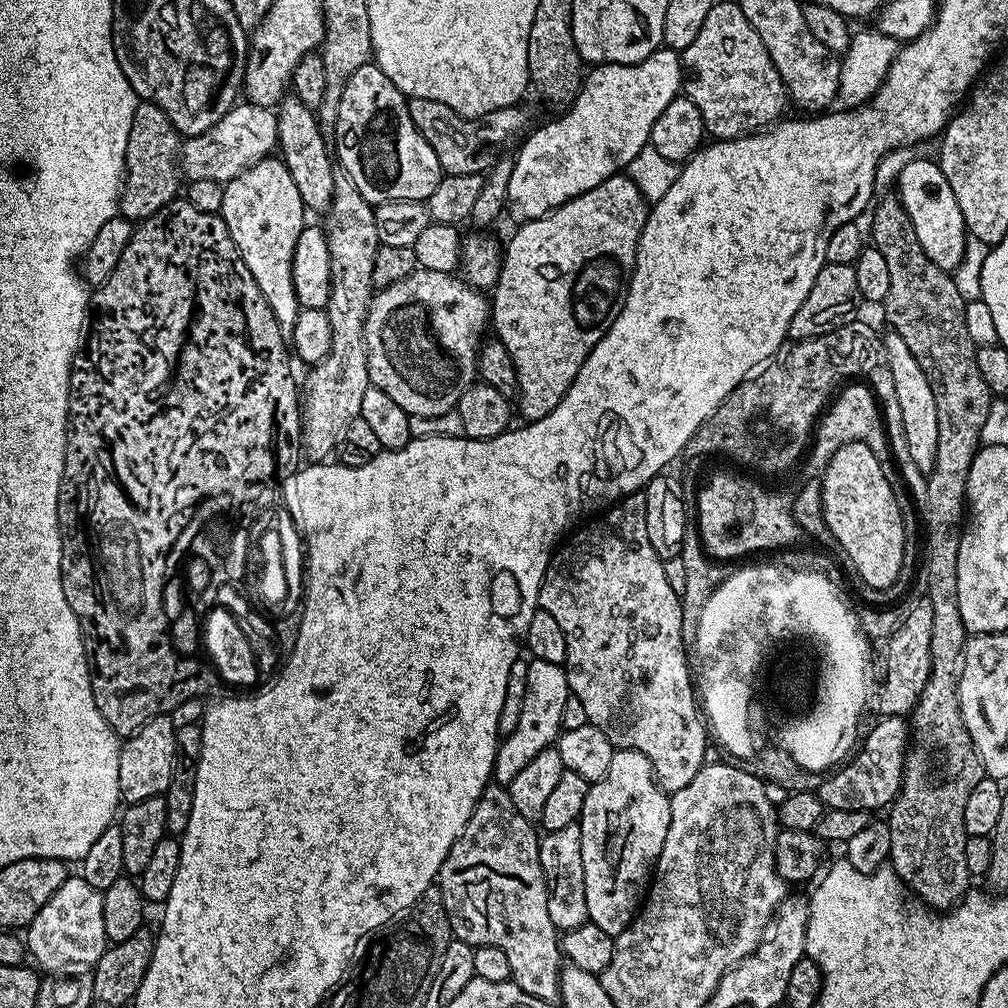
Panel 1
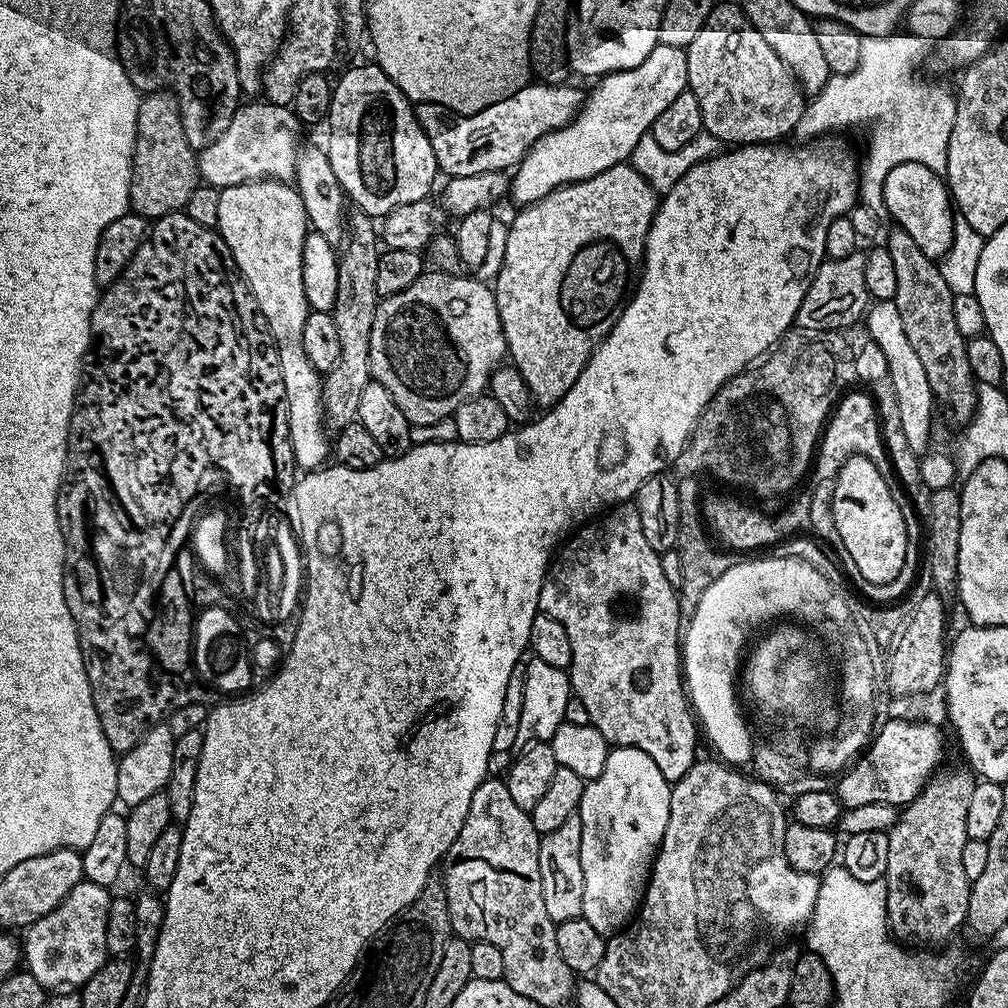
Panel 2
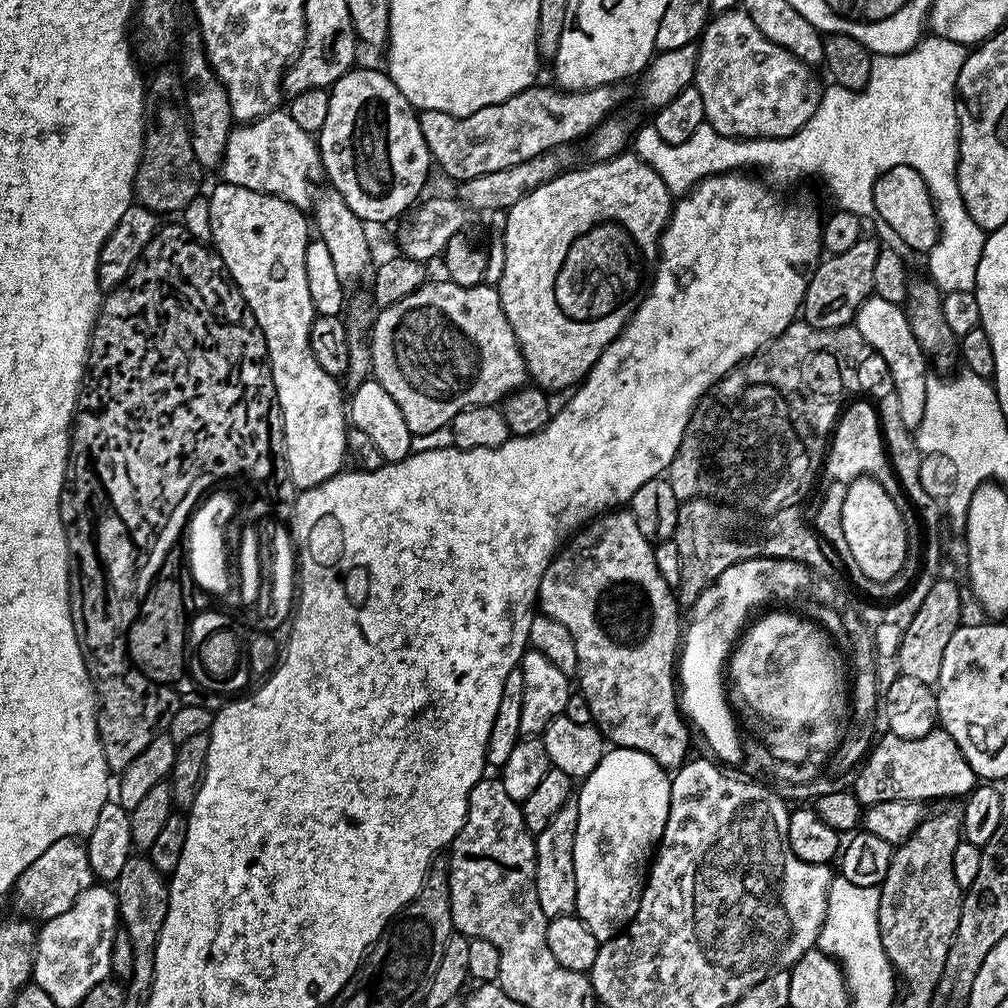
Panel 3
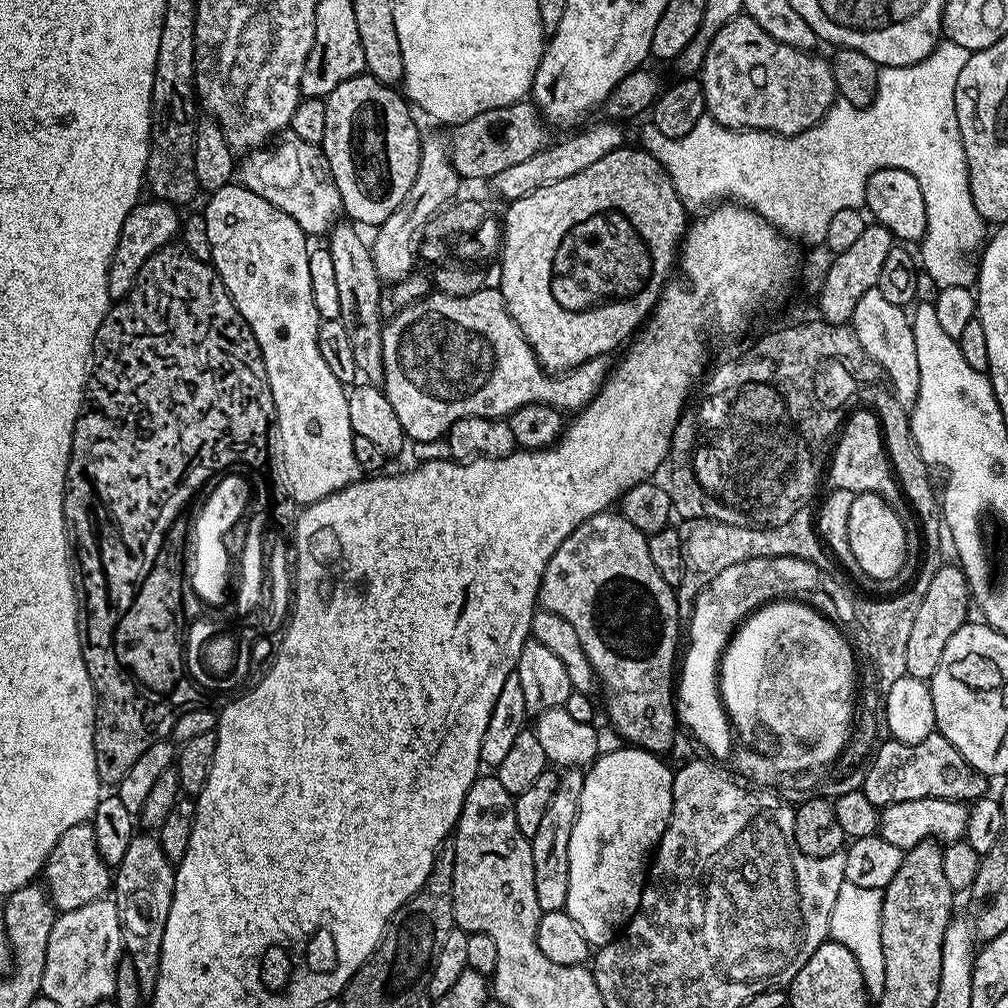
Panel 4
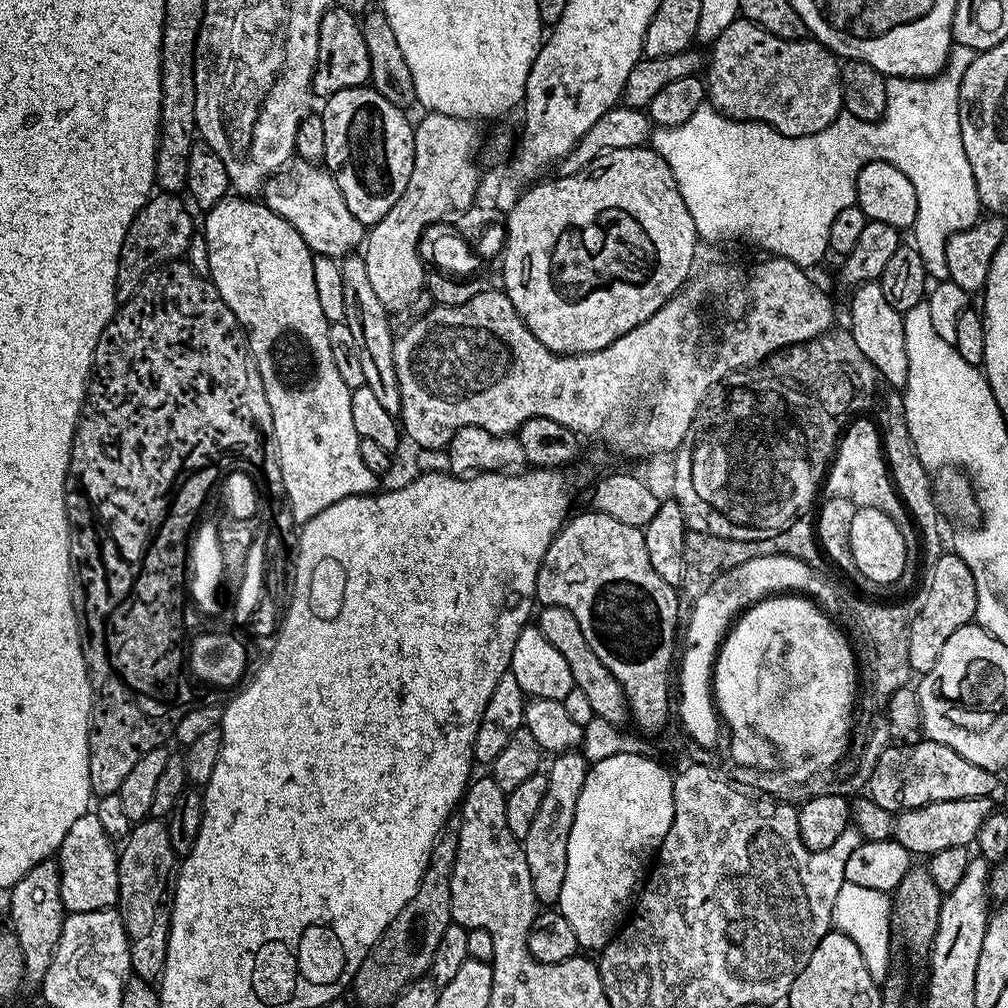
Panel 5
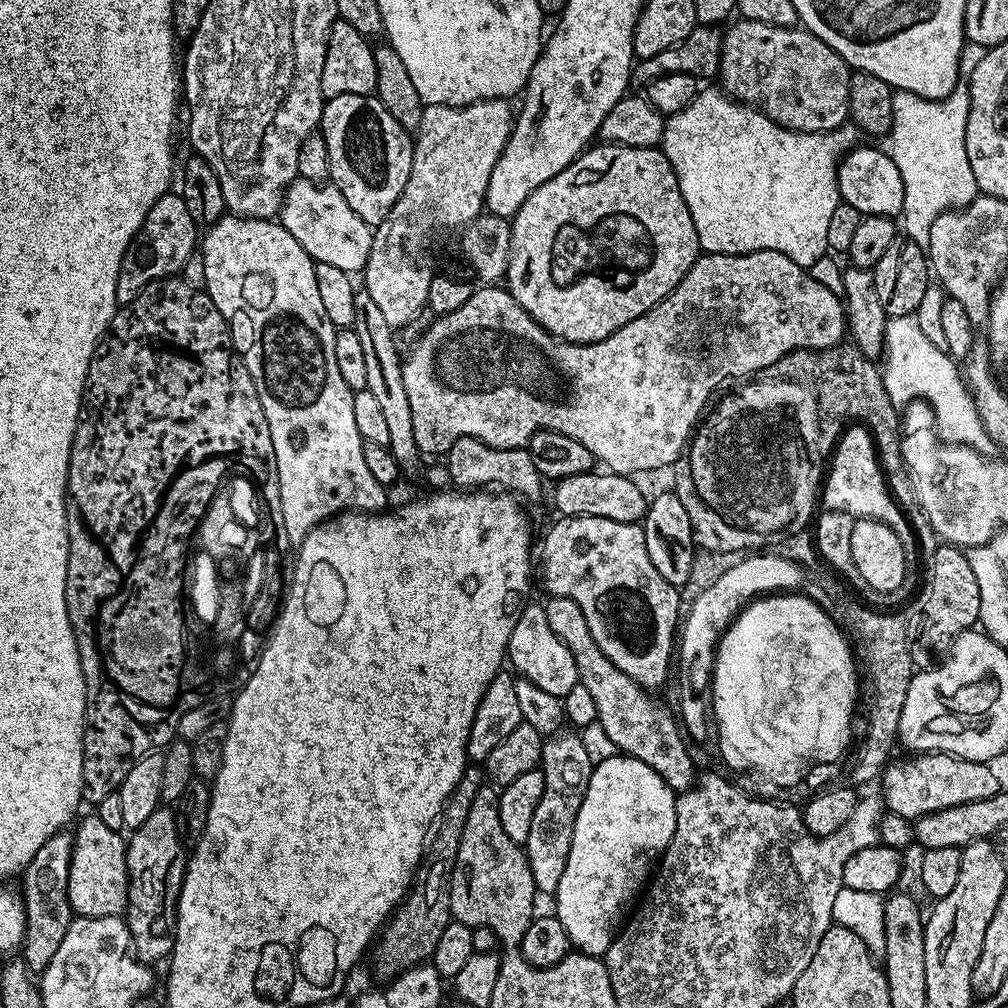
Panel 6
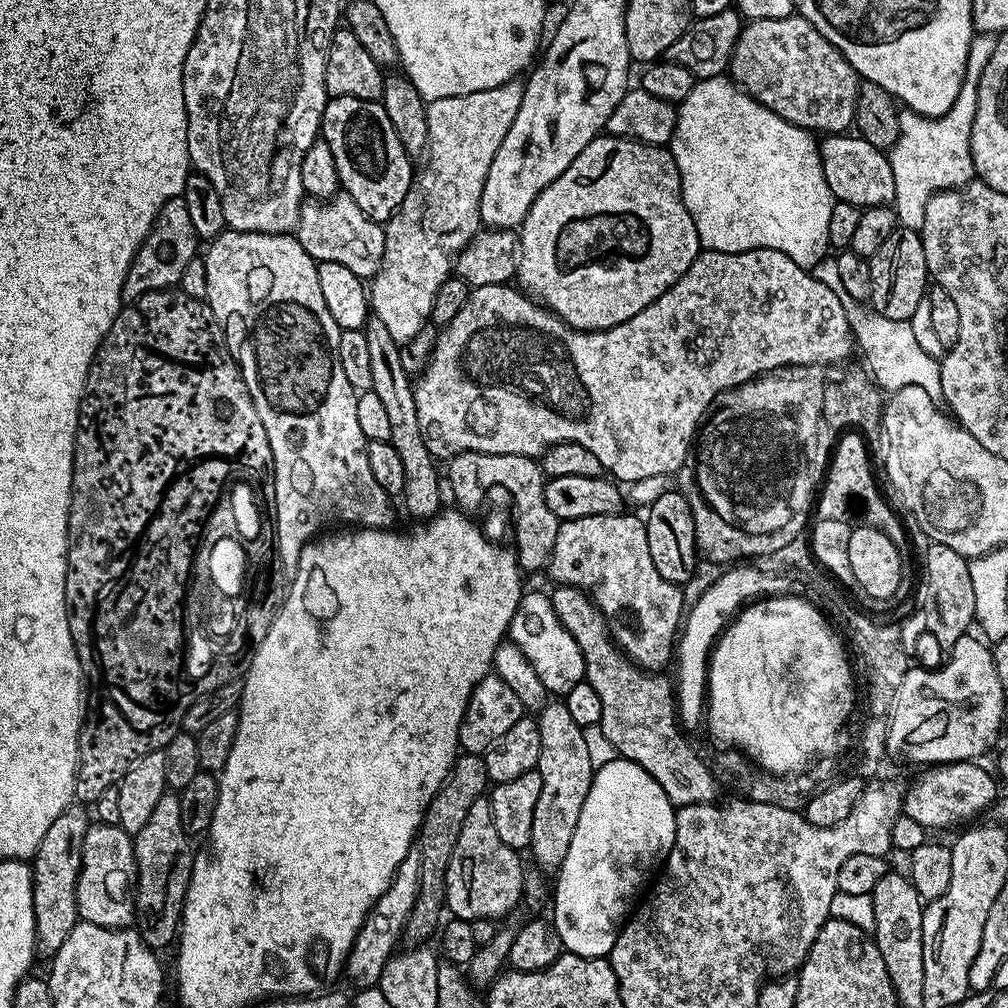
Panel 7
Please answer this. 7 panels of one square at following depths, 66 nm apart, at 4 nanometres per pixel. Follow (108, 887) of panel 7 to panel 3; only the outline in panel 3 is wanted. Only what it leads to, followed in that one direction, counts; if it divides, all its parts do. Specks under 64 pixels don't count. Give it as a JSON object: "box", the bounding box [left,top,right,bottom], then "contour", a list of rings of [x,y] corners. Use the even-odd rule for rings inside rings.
{"box":[14,836,93,921],"contour":[[[67,836],[54,842],[54,846],[50,846],[42,858],[34,858],[34,862],[30,862],[28,869],[18,878],[14,897],[16,896],[16,904],[24,911],[21,913],[25,917],[40,916],[39,919],[45,921],[70,910],[70,906],[74,906],[74,898],[78,898],[82,890],[92,887],[93,883],[85,845],[75,836]]]}

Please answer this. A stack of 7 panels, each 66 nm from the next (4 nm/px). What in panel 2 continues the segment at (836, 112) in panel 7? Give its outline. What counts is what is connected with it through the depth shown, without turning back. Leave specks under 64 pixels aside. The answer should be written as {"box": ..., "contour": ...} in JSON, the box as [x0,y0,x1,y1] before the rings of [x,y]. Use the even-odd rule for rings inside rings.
{"box":[686,3,806,146],"contour":[[[717,3],[712,9],[710,18],[698,30],[694,42],[686,49],[686,74],[688,75],[687,91],[698,98],[698,106],[702,106],[703,131],[720,141],[724,146],[739,146],[742,144],[771,144],[783,141],[797,131],[800,119],[804,117],[806,93],[789,72],[788,67],[770,50],[766,38],[754,30],[752,23],[746,18],[744,9],[739,3]]]}

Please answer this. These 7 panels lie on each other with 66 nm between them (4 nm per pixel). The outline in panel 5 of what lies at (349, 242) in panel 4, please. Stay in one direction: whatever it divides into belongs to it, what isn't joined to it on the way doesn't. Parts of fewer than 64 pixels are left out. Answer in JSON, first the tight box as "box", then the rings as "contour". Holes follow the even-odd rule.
{"box":[340,254,400,417],"contour":[[[349,254],[343,257],[340,264],[342,270],[342,293],[346,301],[346,314],[343,324],[350,326],[354,334],[354,342],[358,342],[358,363],[362,366],[364,375],[364,387],[374,390],[374,395],[379,399],[380,405],[390,414],[399,417],[400,414],[400,391],[398,390],[398,376],[394,370],[394,331],[392,324],[388,321],[389,309],[385,308],[382,302],[378,302],[378,296],[370,287],[370,277],[366,275],[366,262],[363,255]]]}

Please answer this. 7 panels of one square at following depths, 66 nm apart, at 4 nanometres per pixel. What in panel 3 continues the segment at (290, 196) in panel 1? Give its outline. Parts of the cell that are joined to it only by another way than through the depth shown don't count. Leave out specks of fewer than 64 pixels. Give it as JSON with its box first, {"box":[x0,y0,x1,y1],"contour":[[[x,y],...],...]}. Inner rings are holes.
{"box":[208,183,350,490],"contour":[[[218,183],[208,196],[210,206],[211,243],[221,256],[229,279],[235,284],[246,306],[257,319],[269,350],[269,366],[273,372],[278,406],[284,427],[282,457],[288,464],[288,476],[297,490],[313,488],[336,476],[345,467],[348,451],[346,434],[350,427],[346,419],[346,396],[340,393],[341,381],[326,374],[310,350],[310,326],[318,313],[310,302],[310,285],[306,283],[306,250],[310,239],[310,220],[301,209],[270,193],[260,193],[243,186]]]}

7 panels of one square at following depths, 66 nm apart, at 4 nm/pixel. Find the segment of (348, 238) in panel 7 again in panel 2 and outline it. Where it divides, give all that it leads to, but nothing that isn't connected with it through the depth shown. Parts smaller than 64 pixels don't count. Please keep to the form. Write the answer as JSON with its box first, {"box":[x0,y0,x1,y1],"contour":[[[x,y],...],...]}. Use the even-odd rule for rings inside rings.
{"box":[197,100,302,188],"contour":[[[258,100],[252,104],[243,103],[236,109],[230,126],[226,128],[208,147],[202,148],[197,153],[197,164],[201,181],[214,188],[229,188],[242,185],[250,180],[278,179],[289,183],[295,179],[296,160],[300,149],[298,132],[302,130],[300,120],[291,107]]]}

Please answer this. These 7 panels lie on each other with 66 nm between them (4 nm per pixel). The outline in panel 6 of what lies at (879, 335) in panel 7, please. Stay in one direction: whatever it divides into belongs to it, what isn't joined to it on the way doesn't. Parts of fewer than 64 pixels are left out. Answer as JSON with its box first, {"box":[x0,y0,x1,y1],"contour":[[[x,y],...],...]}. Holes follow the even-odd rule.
{"box":[882,313,994,455],"contour":[[[915,313],[889,317],[884,326],[884,359],[882,373],[886,392],[892,404],[904,406],[915,399],[927,401],[935,415],[936,432],[948,444],[967,444],[984,455],[994,448],[992,436],[985,430],[972,393],[965,383],[963,373],[944,348],[936,347],[918,323]]]}

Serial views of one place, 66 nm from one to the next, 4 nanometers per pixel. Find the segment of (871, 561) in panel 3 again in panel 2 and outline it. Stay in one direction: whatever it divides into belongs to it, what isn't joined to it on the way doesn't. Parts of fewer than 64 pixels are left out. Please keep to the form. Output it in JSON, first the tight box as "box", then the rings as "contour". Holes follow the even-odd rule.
{"box":[832,456,906,584],"contour":[[[850,456],[845,459],[840,472],[834,477],[832,486],[832,509],[834,510],[834,526],[838,526],[838,534],[846,550],[854,557],[858,565],[858,574],[873,584],[890,583],[902,570],[902,562],[906,562],[906,522],[902,518],[902,510],[898,510],[898,502],[894,502],[894,494],[890,494],[890,486],[886,486],[886,478],[878,474],[878,466],[865,456]]]}

